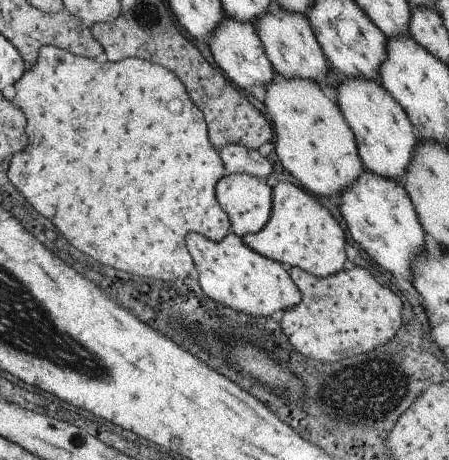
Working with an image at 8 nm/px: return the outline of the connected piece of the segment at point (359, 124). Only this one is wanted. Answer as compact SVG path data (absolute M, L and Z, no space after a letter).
M340 77L336 89L336 104L352 131L358 156L364 169L374 174L402 182L403 172L409 166L418 135L414 132L402 107L381 86L378 80L364 77Z

